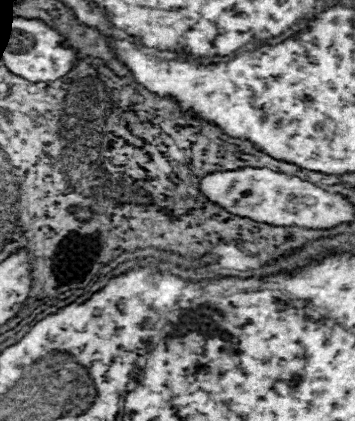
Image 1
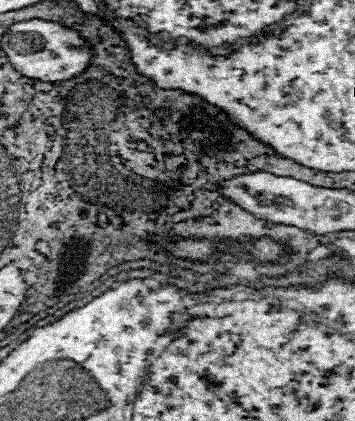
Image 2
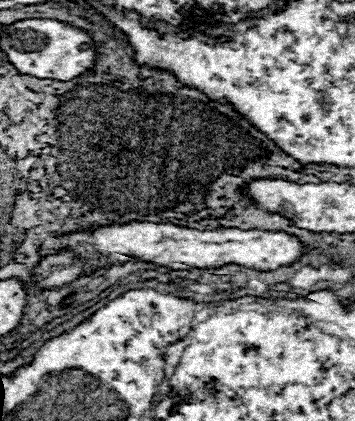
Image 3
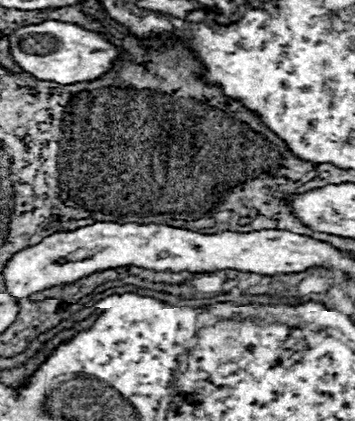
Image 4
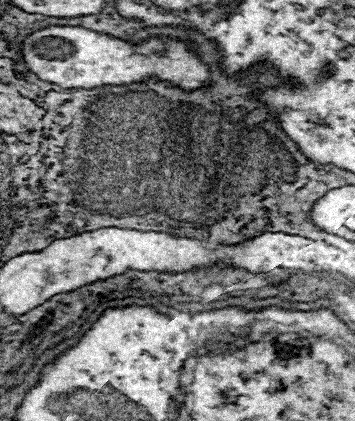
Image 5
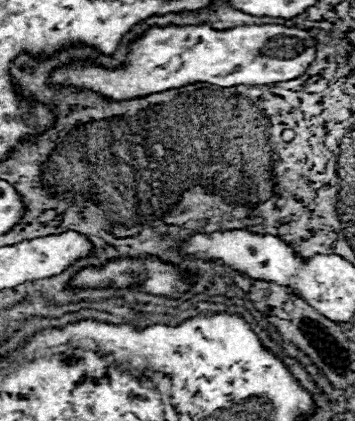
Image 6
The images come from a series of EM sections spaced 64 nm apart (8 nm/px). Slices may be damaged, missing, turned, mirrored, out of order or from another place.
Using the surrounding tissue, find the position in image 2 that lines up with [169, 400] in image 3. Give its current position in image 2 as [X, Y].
[160, 398]

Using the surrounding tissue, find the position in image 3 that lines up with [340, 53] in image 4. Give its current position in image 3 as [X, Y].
[339, 51]

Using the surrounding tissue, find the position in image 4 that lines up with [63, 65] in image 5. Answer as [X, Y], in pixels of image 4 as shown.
[61, 61]

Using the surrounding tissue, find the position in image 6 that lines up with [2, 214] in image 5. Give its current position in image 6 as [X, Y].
[346, 210]

